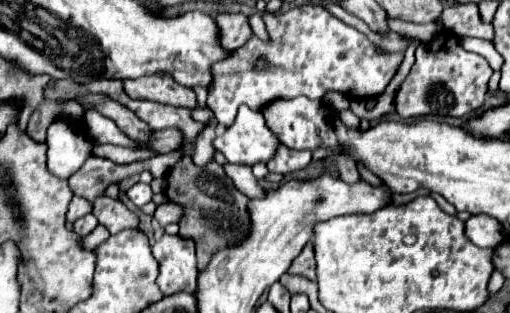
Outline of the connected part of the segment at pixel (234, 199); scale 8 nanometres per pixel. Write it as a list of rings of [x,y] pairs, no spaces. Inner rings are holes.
[[[185,156],[181,158],[175,168],[167,174],[167,198],[179,206],[183,206],[185,216],[179,222],[179,234],[187,236],[189,240],[195,240],[195,248],[197,248],[197,268],[203,270],[213,252],[225,248],[227,244],[237,244],[239,240],[243,240],[247,236],[249,230],[249,214],[247,214],[247,202],[249,198],[245,194],[241,194],[237,188],[229,186],[231,182],[225,176],[217,176],[217,174],[209,174],[205,172],[205,168],[193,166],[193,162]]]

